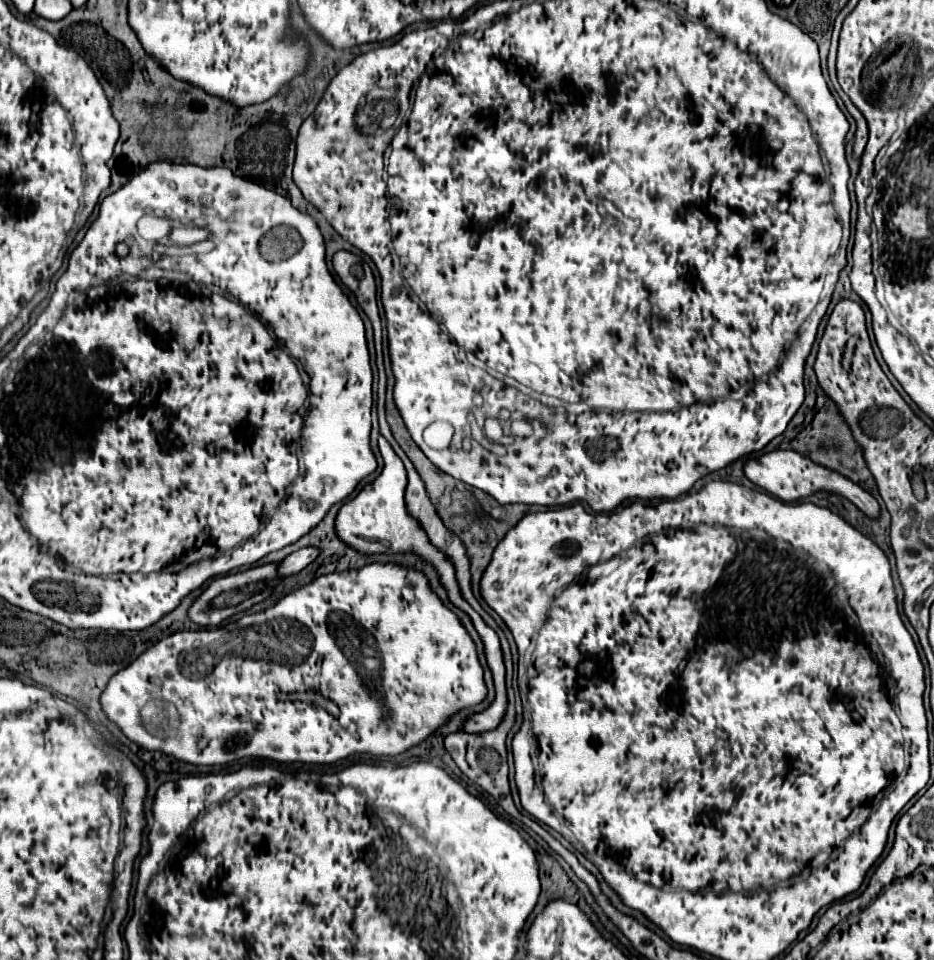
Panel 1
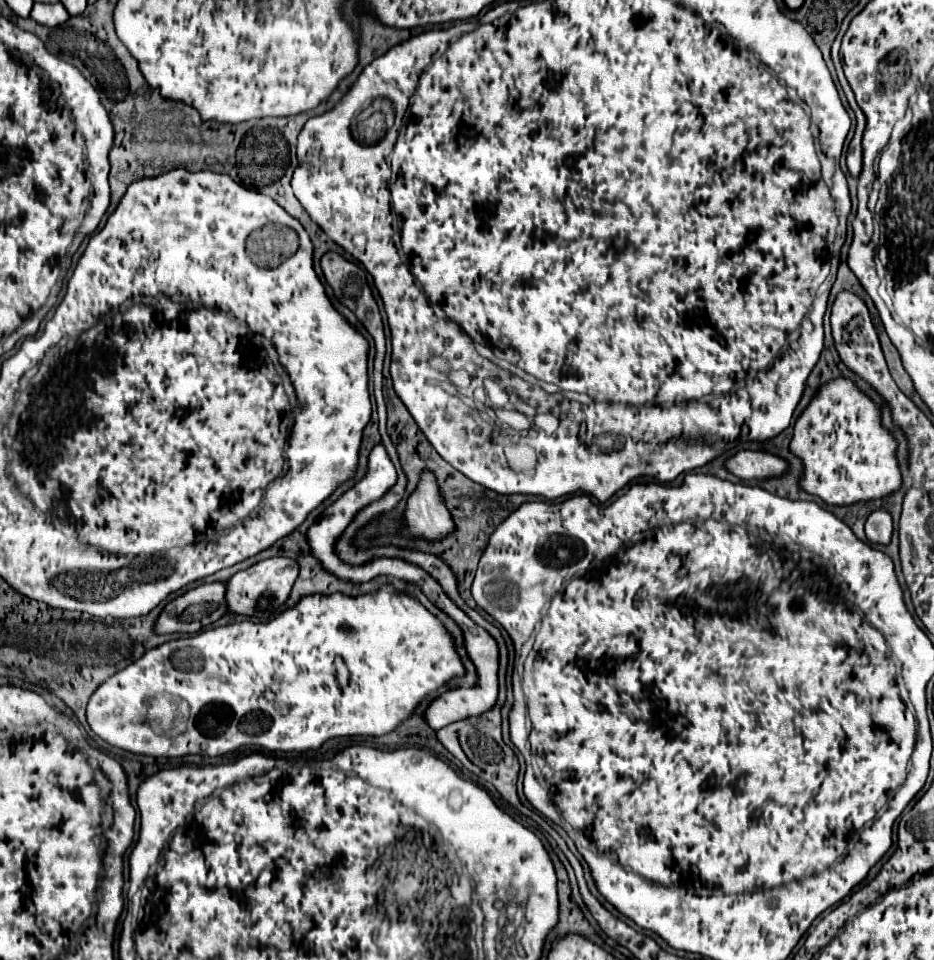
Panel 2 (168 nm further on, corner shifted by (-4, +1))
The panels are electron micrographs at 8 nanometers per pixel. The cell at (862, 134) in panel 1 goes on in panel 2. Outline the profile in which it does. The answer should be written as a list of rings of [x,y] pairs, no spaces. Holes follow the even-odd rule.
[[[860,112],[856,114],[856,122],[858,122],[858,126],[856,126],[854,138],[848,146],[848,152],[846,152],[846,164],[848,164],[848,172],[852,178],[858,178],[858,174],[862,170],[862,146],[860,146],[860,142],[862,142],[862,132],[864,132],[866,122],[864,122],[864,116]]]

